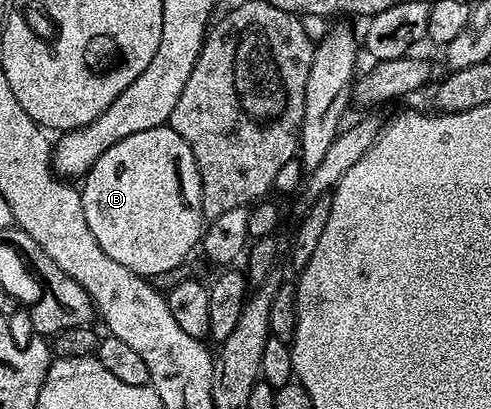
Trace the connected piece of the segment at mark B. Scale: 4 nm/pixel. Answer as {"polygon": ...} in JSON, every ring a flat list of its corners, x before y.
{"polygon":[[167,125,149,131,137,131,137,135,129,135,125,139,121,139,121,143,113,143,113,147,109,147,109,151,105,151,105,155,101,155,101,159,97,159,97,163,93,163,87,176,82,178,81,192,85,223,89,223,89,231,93,231,93,239,97,239,97,243,101,243,101,251,105,251,105,255,109,255,109,259,117,259,117,263,121,263,121,267,129,267,129,271,133,271,139,277,156,279,155,277,161,276,162,273,173,272,194,249,197,249,204,234,205,218,201,207,199,168,193,159,193,151,189,151,189,143,185,143,185,139,181,139,181,135,177,135,177,131,173,131]]}

